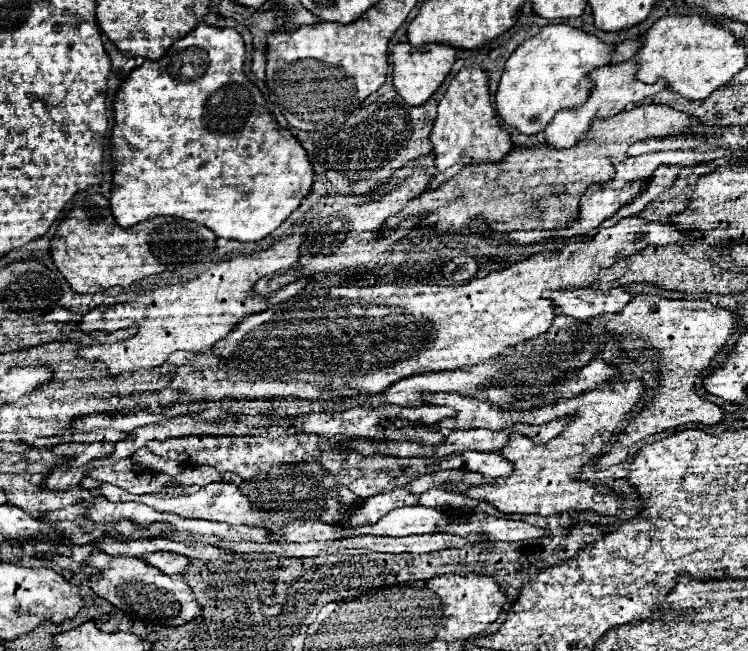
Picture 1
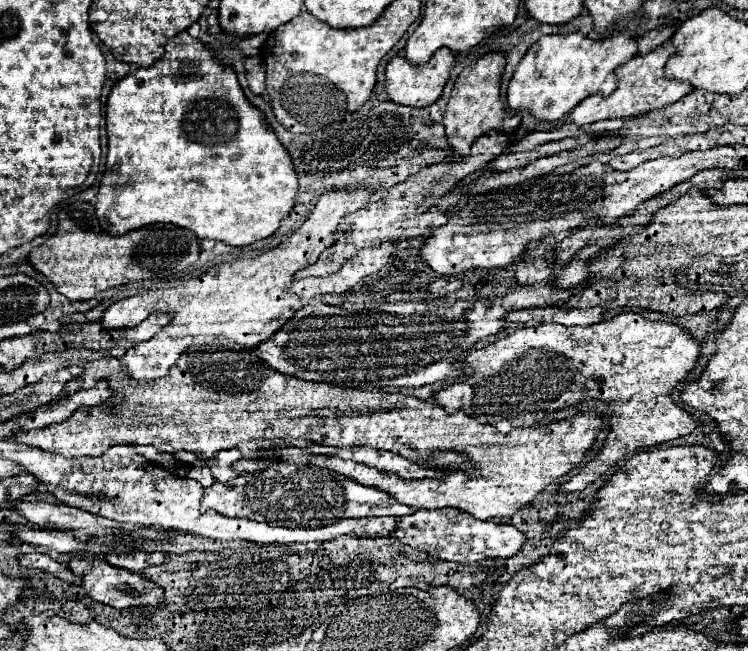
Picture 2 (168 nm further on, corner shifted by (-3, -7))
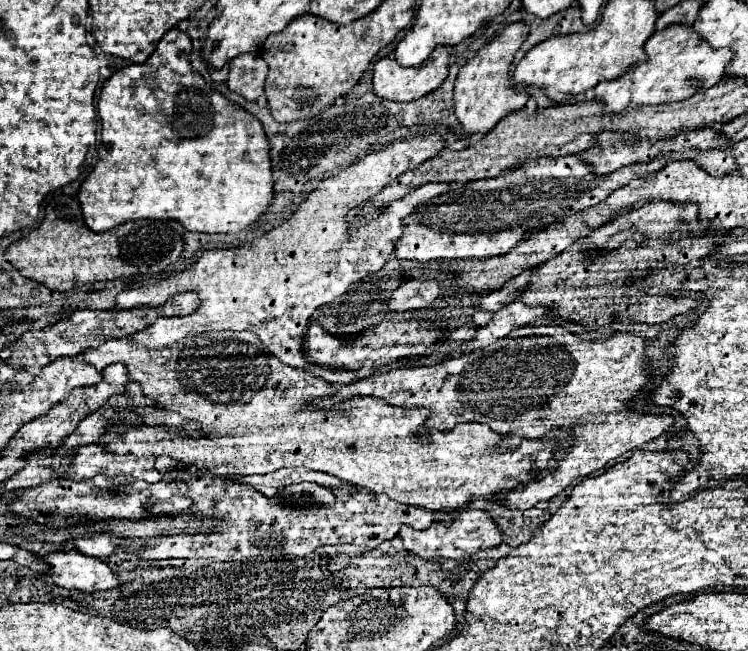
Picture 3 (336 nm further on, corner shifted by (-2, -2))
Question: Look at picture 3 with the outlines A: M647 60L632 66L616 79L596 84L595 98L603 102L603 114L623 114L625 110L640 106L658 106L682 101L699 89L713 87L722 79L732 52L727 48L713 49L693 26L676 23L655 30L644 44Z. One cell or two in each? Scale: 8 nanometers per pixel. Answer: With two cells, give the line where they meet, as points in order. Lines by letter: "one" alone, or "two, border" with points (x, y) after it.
A: one

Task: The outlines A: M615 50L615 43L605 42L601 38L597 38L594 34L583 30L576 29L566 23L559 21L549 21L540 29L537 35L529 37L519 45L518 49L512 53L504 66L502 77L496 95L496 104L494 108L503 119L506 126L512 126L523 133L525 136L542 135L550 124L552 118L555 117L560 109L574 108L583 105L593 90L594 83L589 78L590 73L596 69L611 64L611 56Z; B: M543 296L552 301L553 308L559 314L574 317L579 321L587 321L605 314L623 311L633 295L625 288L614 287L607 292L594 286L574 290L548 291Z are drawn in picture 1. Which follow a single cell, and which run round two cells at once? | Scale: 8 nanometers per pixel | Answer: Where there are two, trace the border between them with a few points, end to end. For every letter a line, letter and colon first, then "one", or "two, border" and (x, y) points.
A: one
B: one

